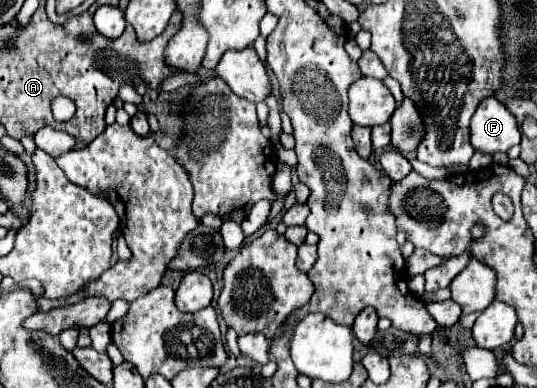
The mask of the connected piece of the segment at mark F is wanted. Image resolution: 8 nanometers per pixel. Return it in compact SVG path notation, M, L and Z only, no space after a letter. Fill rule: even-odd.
M495 97L479 103L471 119L471 145L485 153L507 151L521 141L515 117Z

